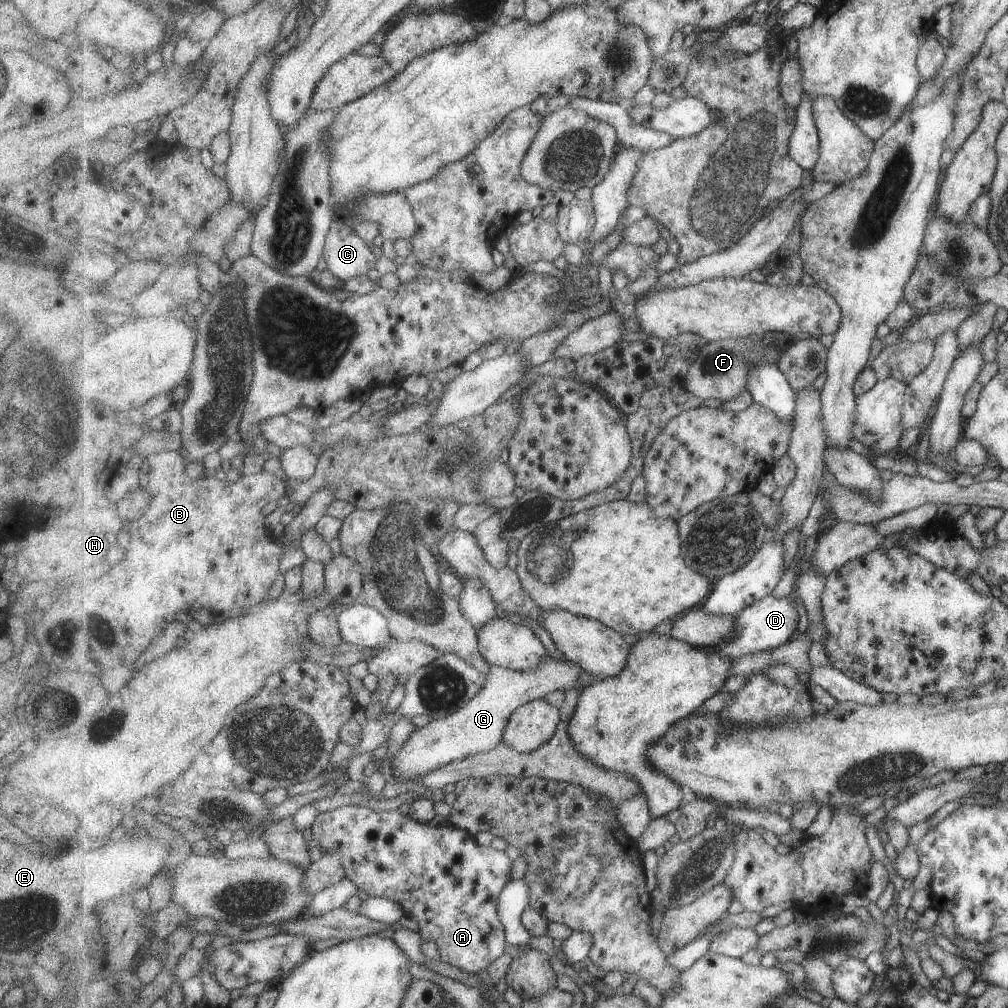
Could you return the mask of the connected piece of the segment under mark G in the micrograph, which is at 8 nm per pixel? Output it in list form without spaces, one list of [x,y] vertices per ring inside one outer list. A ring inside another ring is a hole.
[[[550,655],[536,667],[524,671],[492,666],[485,686],[463,708],[440,719],[432,719],[424,727],[415,730],[392,760],[393,776],[398,781],[413,781],[450,762],[489,752],[504,740],[504,732],[510,718],[520,706],[535,699],[545,698],[545,694],[553,690],[566,692],[569,689],[577,689],[582,693],[601,679],[603,678],[596,677],[579,666],[579,663]]]

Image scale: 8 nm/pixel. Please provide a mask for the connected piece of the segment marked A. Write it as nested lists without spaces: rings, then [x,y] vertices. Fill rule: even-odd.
[[[344,805],[335,807],[332,811],[320,813],[318,819],[311,827],[313,838],[318,840],[319,846],[324,853],[339,853],[342,856],[342,863],[346,870],[346,876],[349,877],[361,890],[369,894],[370,897],[385,897],[401,904],[407,915],[412,916],[419,924],[419,934],[425,941],[436,942],[440,946],[442,952],[442,962],[449,963],[461,970],[479,973],[489,966],[495,958],[499,958],[503,952],[507,952],[507,933],[506,927],[500,921],[498,913],[499,895],[510,881],[509,874],[511,874],[511,866],[513,862],[509,860],[509,856],[504,851],[498,851],[491,845],[481,846],[477,844],[477,840],[473,835],[469,835],[463,829],[452,827],[448,822],[440,826],[431,826],[428,823],[422,823],[415,820],[413,817],[399,814],[397,810],[393,811],[376,811],[364,805]]]

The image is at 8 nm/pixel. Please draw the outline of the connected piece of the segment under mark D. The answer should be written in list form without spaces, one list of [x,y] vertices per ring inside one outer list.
[[[793,594],[787,597],[767,595],[765,598],[754,602],[737,615],[734,632],[721,644],[715,647],[722,655],[739,658],[745,654],[771,650],[785,644],[798,634],[799,610],[793,604]]]

